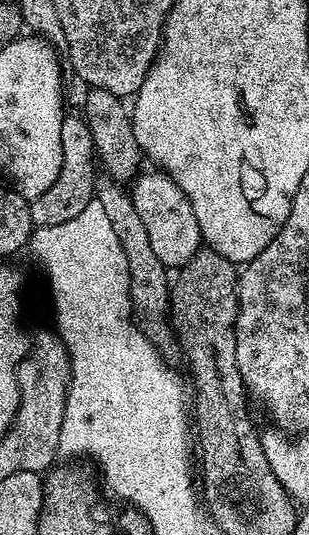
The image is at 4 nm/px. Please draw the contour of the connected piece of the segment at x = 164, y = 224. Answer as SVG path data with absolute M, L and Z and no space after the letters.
M151 169L148 175L140 174L130 184L129 194L133 201L133 209L141 216L145 230L149 233L149 242L153 245L153 253L169 269L184 267L193 258L203 243L203 234L197 225L197 216L193 213L193 205L179 186L158 169Z

